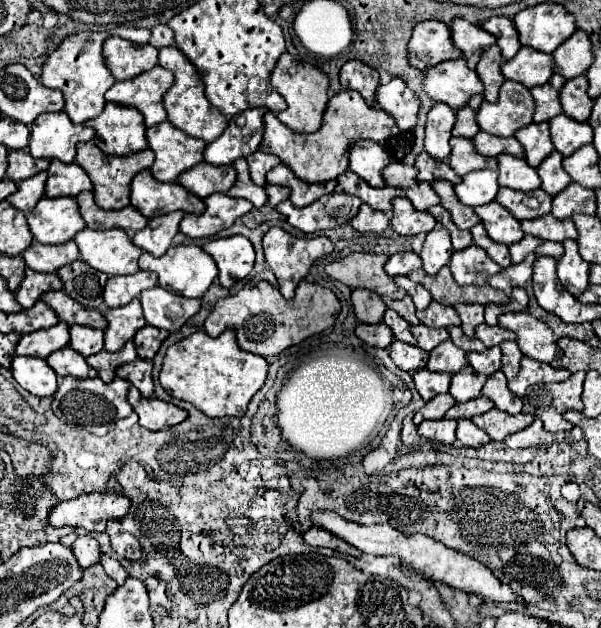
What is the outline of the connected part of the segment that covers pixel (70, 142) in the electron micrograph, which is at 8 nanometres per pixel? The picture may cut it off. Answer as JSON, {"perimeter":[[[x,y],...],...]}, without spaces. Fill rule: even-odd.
{"perimeter":[[[65,112],[43,114],[31,124],[29,154],[33,158],[57,158],[69,164],[75,158],[75,146],[91,140],[93,134],[93,128],[73,124]]]}

